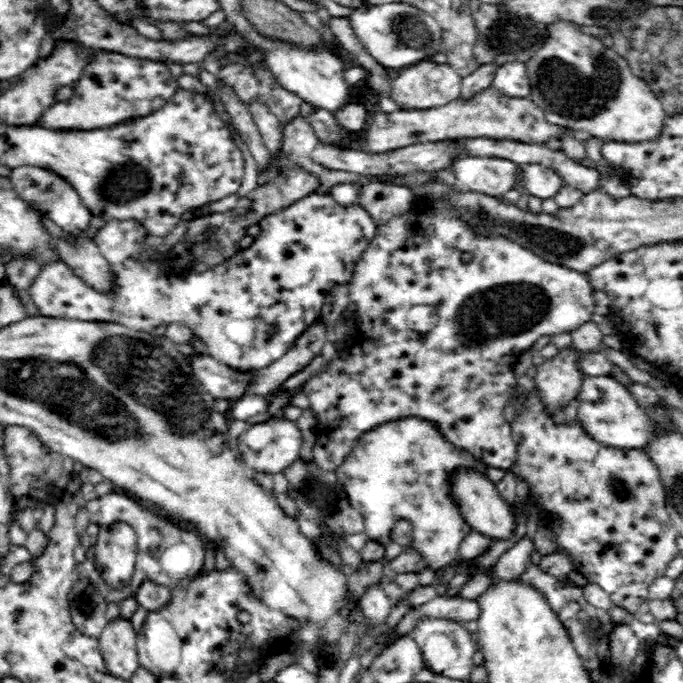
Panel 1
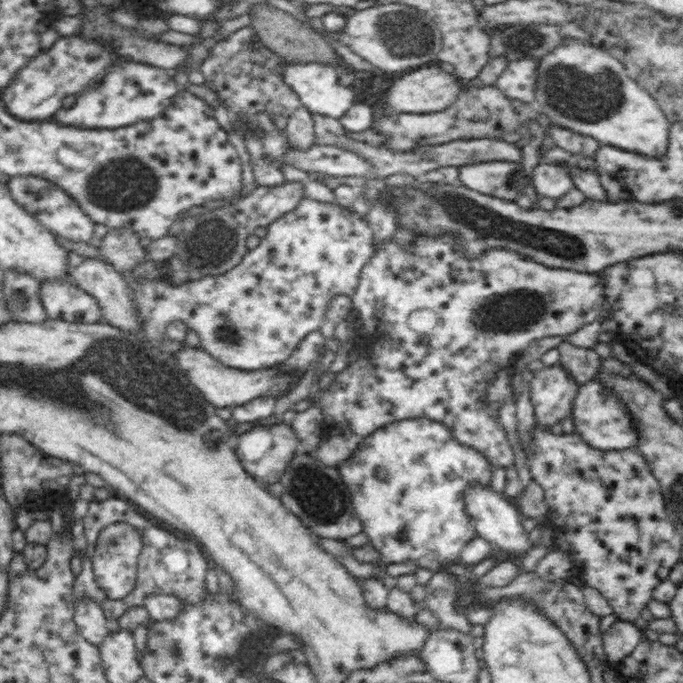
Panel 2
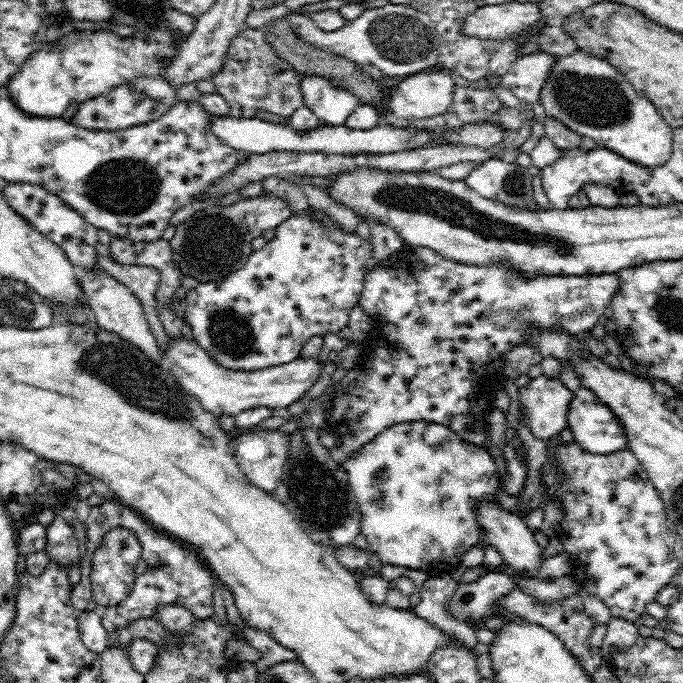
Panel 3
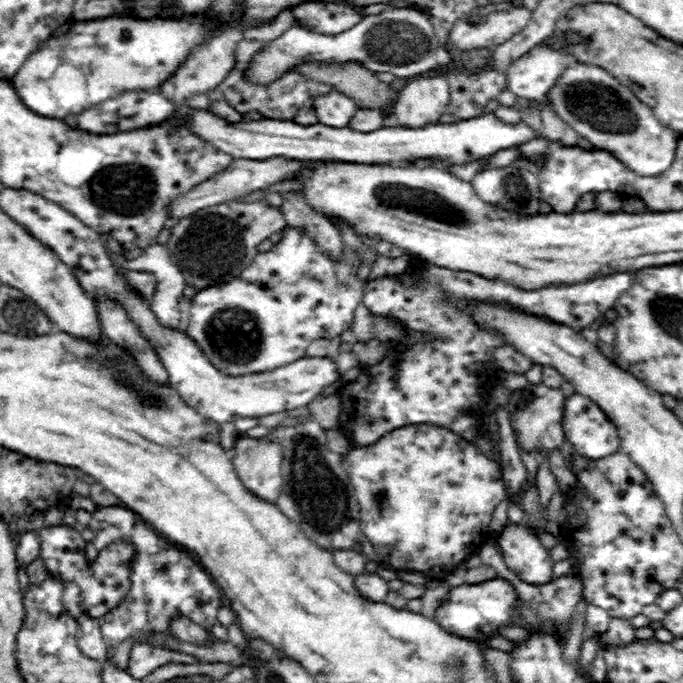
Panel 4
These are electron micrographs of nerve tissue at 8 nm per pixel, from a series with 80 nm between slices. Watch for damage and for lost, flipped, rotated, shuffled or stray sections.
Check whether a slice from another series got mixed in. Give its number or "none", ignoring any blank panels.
none

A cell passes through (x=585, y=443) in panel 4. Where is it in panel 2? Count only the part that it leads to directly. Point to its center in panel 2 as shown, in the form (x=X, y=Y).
(x=604, y=421)

